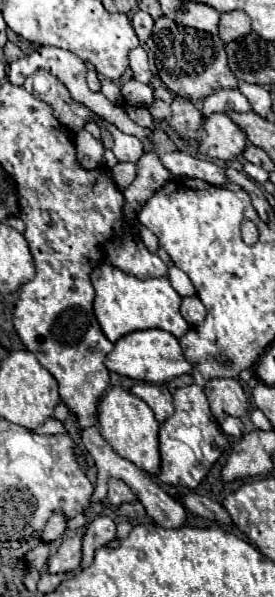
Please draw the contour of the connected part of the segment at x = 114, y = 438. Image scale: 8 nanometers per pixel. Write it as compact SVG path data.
M111 388L103 400L99 410L99 426L101 436L111 444L111 448L125 460L133 462L137 468L157 474L159 472L159 422L153 416L153 410L135 394L123 390L123 388Z

